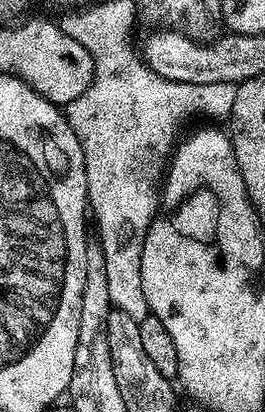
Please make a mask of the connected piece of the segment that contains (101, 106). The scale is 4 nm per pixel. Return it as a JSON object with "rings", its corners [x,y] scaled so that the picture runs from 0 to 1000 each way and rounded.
{"rings":[[[513,126],[472,136],[472,155],[457,155],[457,165],[426,165],[426,175],[381,175],[381,184],[347,184],[309,211],[298,233],[253,257],[260,303],[268,316],[283,316],[313,364],[336,473],[328,505],[347,532],[351,524],[366,532],[362,570],[381,587],[404,646],[404,706],[419,714],[438,755],[494,762],[494,772],[525,782],[566,765],[555,714],[540,714],[532,619],[562,541],[600,505],[600,466],[577,459],[577,442],[562,432],[577,357],[630,347],[694,282],[777,282],[789,296],[819,296],[830,282],[834,289],[860,286],[887,257],[891,226],[894,206],[872,199],[660,199],[615,189],[570,172]]]}

